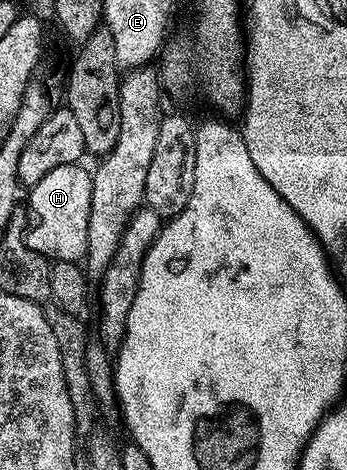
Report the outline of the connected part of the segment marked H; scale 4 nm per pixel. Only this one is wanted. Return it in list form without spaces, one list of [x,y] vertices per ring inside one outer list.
[[[82,163],[66,164],[65,166],[57,166],[57,170],[49,170],[49,174],[45,174],[45,178],[41,178],[41,182],[30,185],[27,196],[27,216],[25,215],[25,239],[28,246],[37,254],[47,257],[48,261],[56,260],[74,260],[82,261],[87,254],[87,239],[89,238],[89,202],[91,201],[91,172],[83,169]]]

